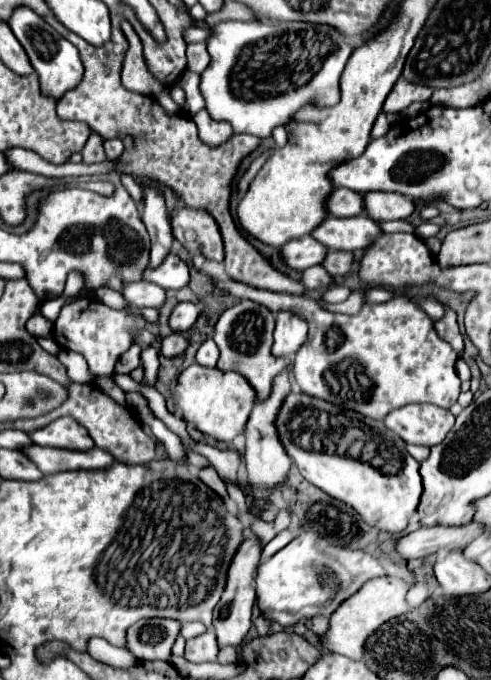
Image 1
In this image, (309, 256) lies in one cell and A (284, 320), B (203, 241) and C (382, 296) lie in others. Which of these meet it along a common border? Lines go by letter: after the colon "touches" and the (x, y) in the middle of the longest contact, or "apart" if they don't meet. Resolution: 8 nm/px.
A: apart
B: apart
C: apart

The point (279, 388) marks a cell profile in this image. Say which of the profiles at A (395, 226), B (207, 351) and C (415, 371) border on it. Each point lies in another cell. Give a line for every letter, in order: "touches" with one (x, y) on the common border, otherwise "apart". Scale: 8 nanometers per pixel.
A: apart
B: apart
C: touches (291, 373)

